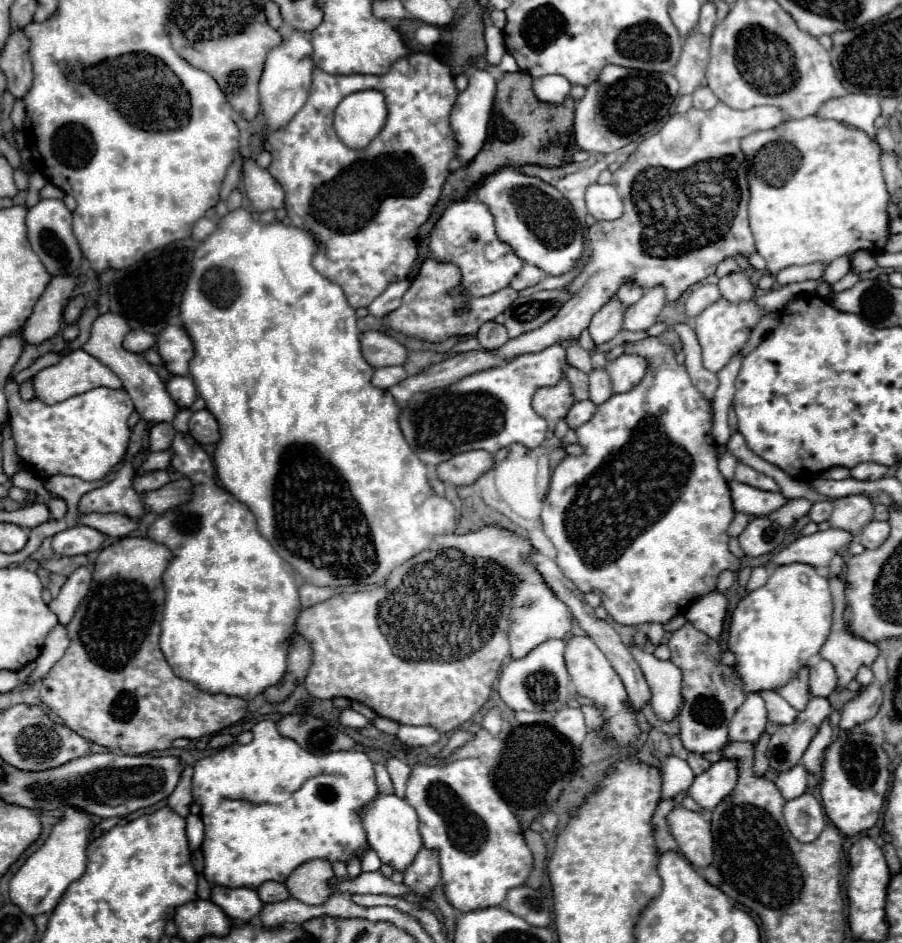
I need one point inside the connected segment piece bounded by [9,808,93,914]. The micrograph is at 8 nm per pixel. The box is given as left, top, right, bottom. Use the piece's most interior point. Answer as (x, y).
(39, 884)

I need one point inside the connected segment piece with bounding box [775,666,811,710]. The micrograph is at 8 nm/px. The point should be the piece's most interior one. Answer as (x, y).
(796, 691)

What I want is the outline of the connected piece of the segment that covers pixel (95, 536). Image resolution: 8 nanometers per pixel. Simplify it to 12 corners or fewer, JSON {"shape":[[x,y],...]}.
{"shape":[[73,526],[53,536],[61,556],[99,550],[105,534]]}

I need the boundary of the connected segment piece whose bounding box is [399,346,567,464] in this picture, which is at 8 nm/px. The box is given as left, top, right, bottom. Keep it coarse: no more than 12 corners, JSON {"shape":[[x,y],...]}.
{"shape":[[563,346],[415,394],[399,424],[425,464],[535,448],[537,388]]}

